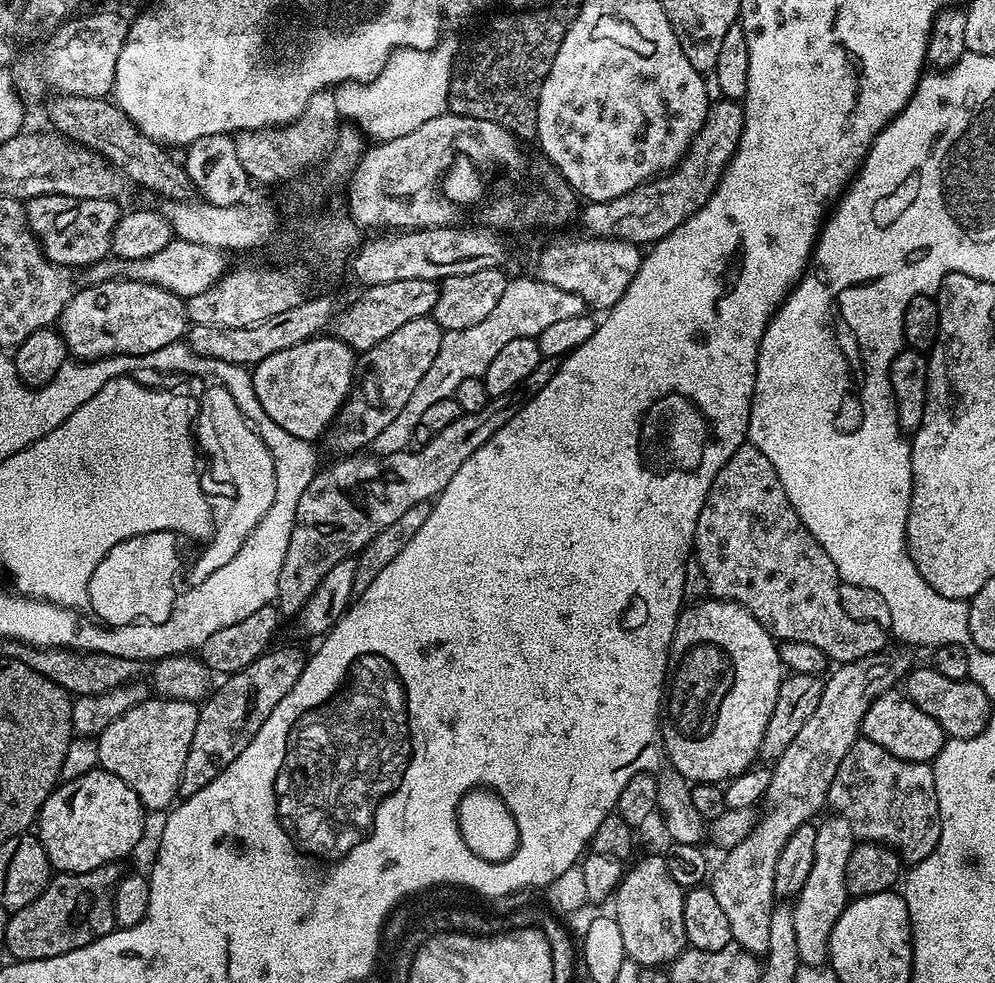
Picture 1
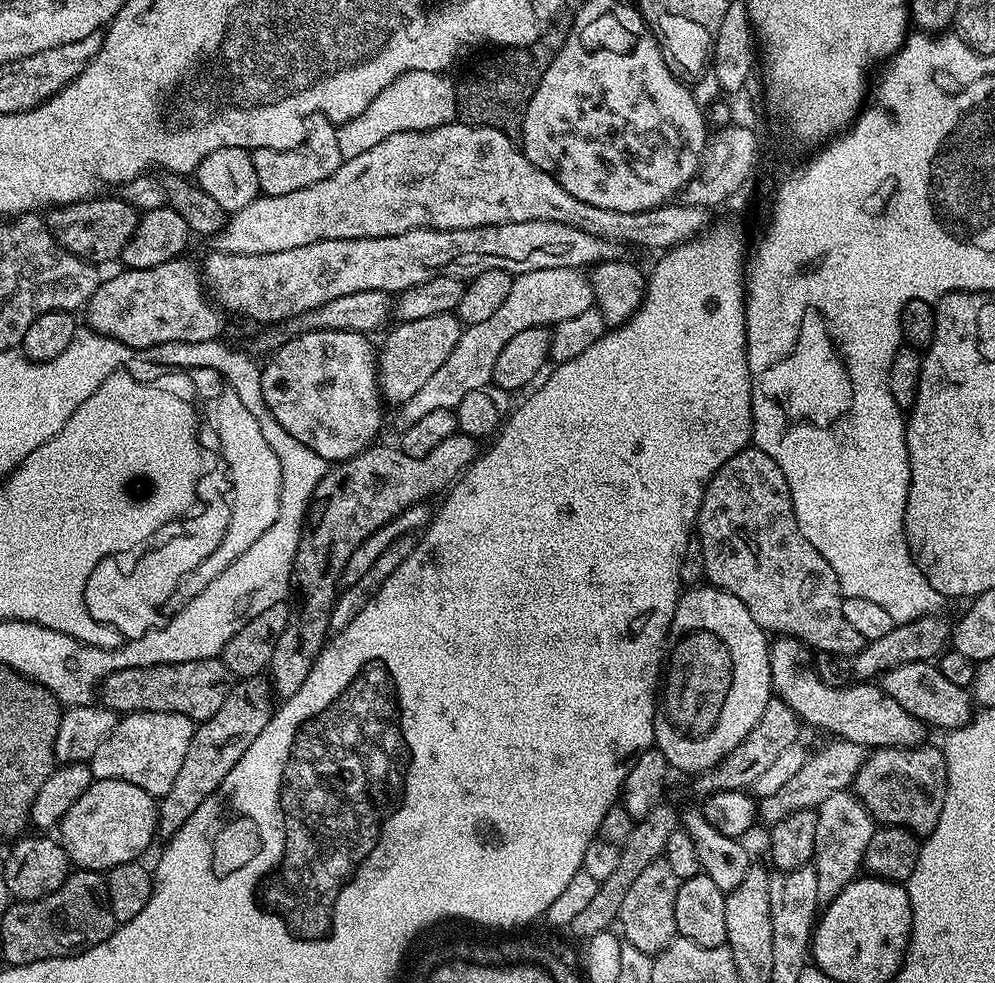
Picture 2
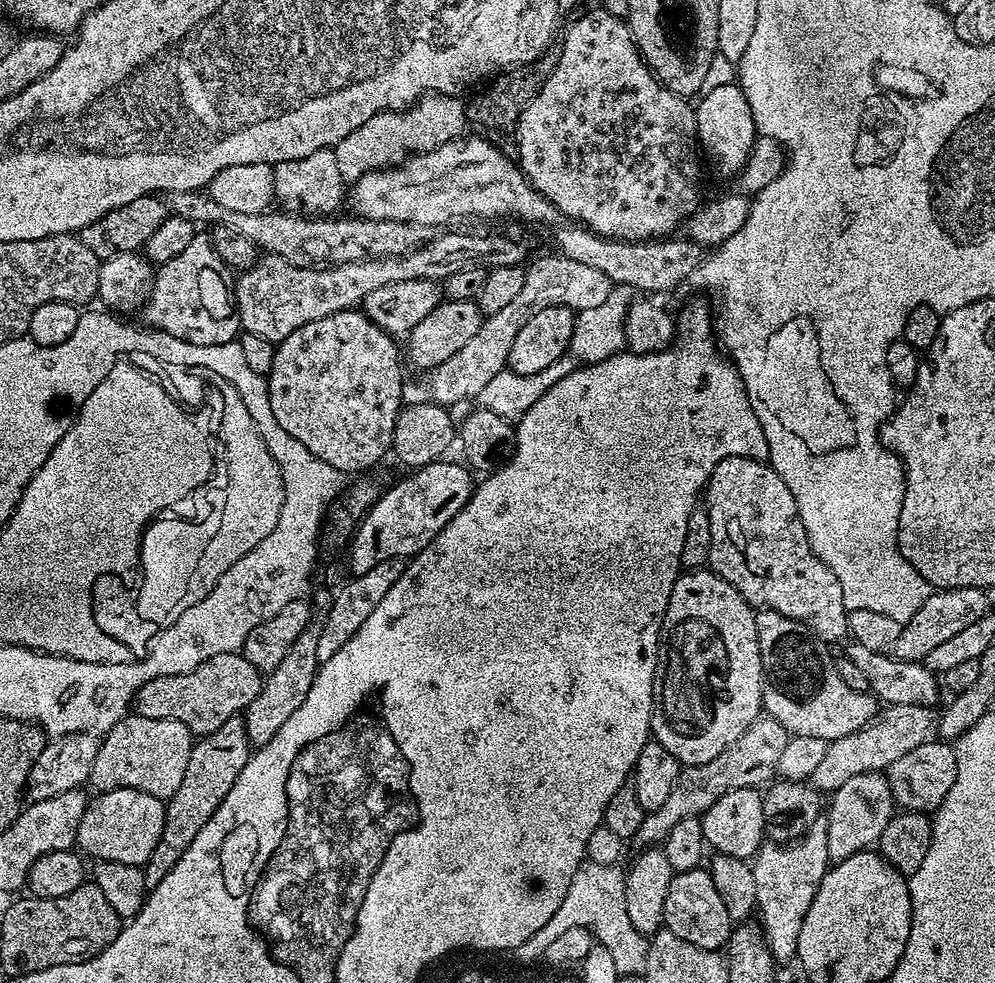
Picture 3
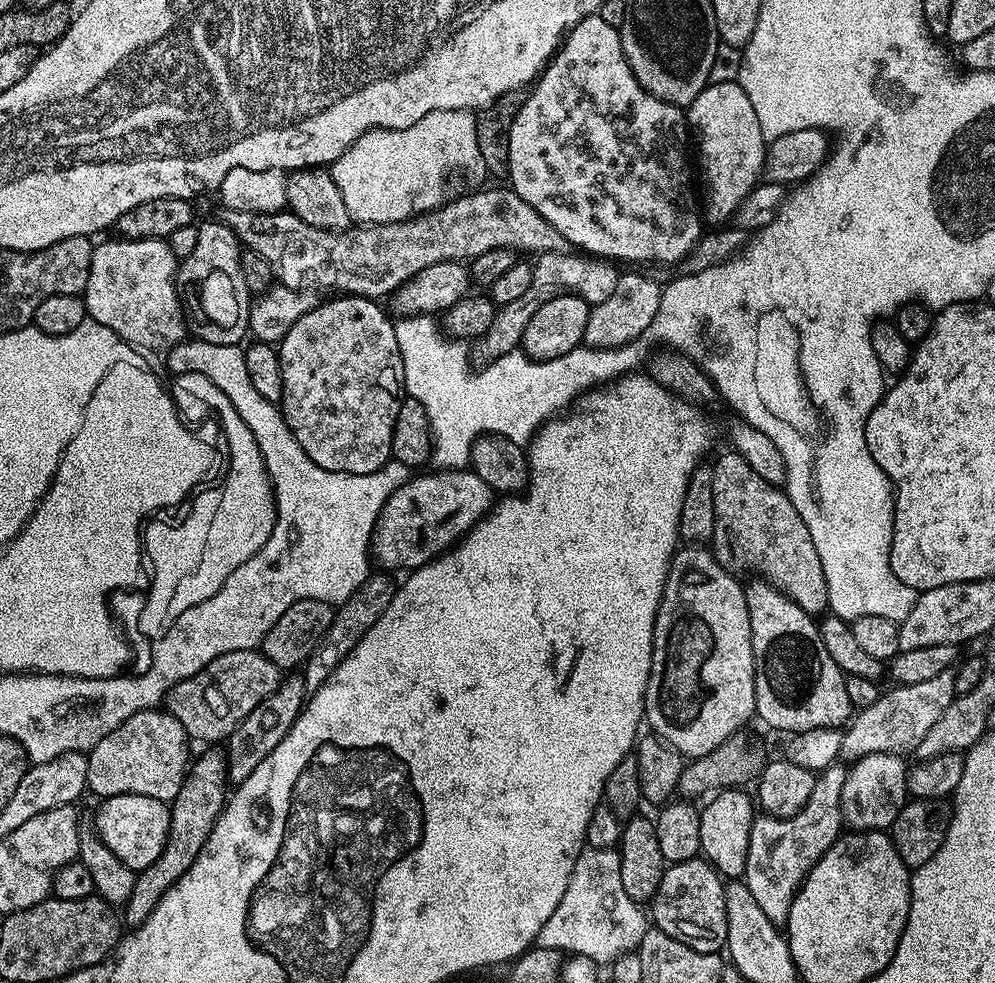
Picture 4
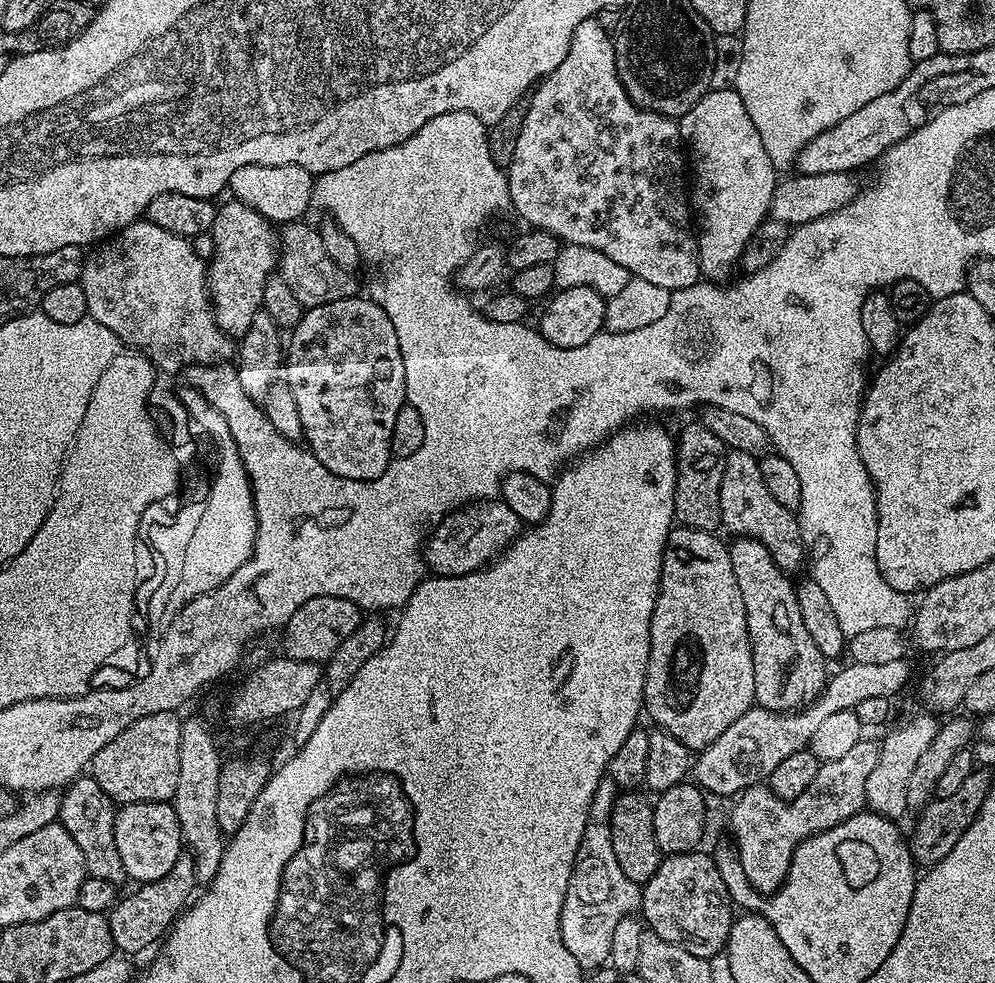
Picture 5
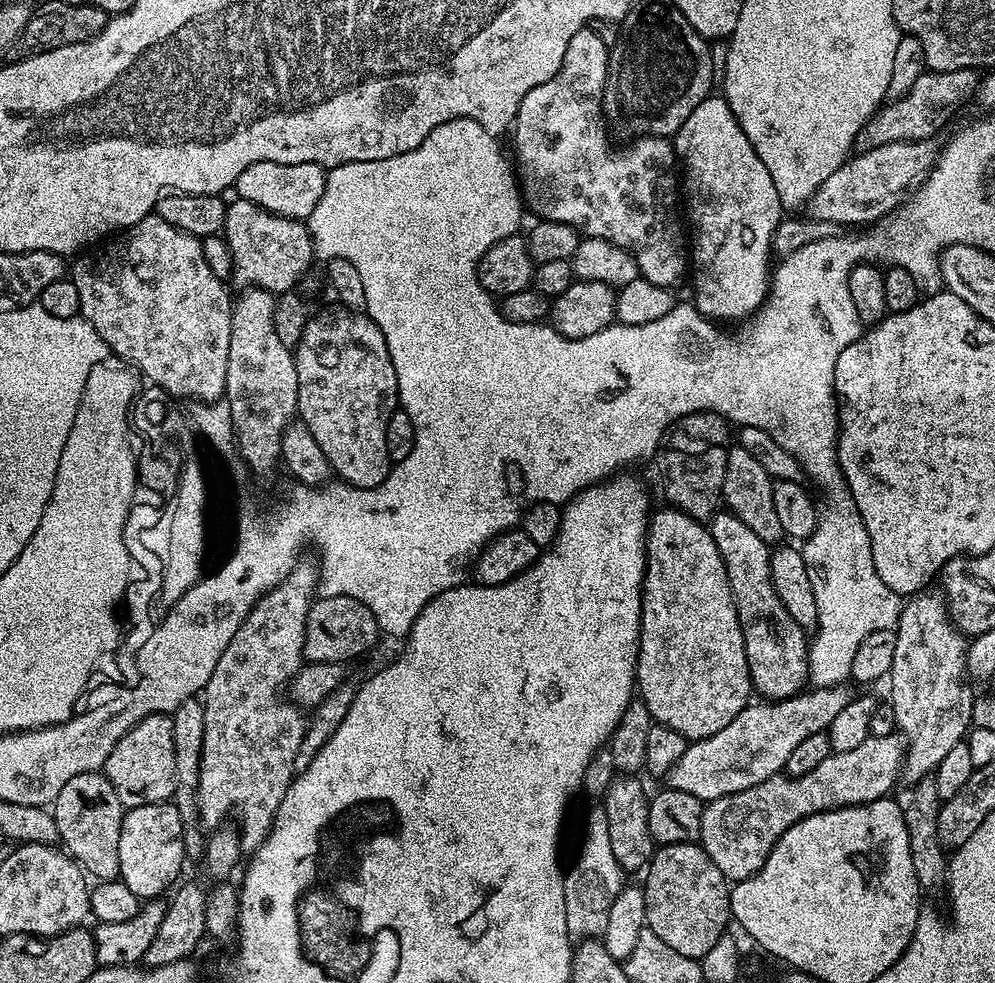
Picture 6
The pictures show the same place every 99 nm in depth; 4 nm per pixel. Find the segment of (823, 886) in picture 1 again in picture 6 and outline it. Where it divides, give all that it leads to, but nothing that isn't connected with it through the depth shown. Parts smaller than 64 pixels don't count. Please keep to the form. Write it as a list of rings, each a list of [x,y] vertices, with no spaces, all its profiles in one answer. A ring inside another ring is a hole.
[[[917,594],[907,601],[901,607],[900,620],[896,623],[895,634],[896,641],[894,642],[894,662],[890,673],[890,681],[892,680],[892,697],[890,703],[894,714],[896,715],[896,726],[899,735],[903,736],[906,745],[906,755],[904,758],[904,766],[902,769],[903,779],[909,782],[915,782],[927,777],[937,766],[938,762],[942,762],[942,758],[946,758],[949,750],[954,750],[954,746],[958,746],[967,737],[972,723],[972,703],[974,701],[974,693],[963,684],[966,680],[966,637],[963,632],[956,629],[951,616],[948,615],[948,602],[943,595],[928,596],[929,594]]]

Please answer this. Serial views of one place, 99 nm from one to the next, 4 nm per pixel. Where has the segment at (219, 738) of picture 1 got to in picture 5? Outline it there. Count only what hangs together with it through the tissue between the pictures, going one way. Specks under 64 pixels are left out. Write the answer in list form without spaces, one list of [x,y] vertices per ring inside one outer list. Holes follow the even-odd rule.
[[[181,854],[178,862],[174,862],[174,866],[170,866],[170,870],[162,874],[162,878],[139,885],[135,889],[137,892],[132,892],[129,896],[121,895],[112,905],[107,917],[113,945],[121,953],[132,954],[128,952],[140,952],[143,948],[150,947],[156,939],[157,943],[193,899],[197,888],[195,862],[190,855]]]

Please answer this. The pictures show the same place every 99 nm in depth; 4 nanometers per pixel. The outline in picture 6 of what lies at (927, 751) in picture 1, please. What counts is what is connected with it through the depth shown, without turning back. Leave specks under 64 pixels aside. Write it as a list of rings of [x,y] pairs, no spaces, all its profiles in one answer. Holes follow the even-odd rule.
[[[727,510],[717,511],[712,517],[710,531],[718,546],[718,554],[722,554],[726,578],[736,600],[736,613],[742,626],[746,662],[755,695],[768,702],[801,695],[809,683],[810,640],[805,629],[800,628],[790,614],[786,614],[786,606],[782,606],[782,598],[778,598],[774,590],[774,582],[770,578],[772,555],[769,544],[758,538],[758,534],[754,534],[754,530],[750,530],[742,518]]]

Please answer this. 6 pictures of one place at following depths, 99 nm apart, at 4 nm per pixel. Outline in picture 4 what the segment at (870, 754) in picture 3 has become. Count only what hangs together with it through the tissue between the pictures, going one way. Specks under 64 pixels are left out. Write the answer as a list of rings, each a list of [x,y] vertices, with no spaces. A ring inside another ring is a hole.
[[[944,668],[942,674],[929,678],[926,682],[914,682],[892,686],[881,691],[874,706],[861,708],[851,721],[852,729],[844,732],[844,752],[852,758],[869,756],[871,752],[889,752],[895,756],[915,753],[918,742],[926,738],[926,733],[946,706],[956,697],[956,674],[952,668]]]

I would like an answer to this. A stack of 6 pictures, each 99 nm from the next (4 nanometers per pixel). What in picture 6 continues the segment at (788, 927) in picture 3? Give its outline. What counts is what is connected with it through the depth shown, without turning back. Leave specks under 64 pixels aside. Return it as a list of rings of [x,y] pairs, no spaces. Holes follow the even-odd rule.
[[[893,734],[874,738],[868,735],[859,746],[854,746],[854,750],[833,752],[806,774],[771,776],[750,789],[709,800],[704,805],[699,843],[729,881],[750,878],[762,870],[778,838],[802,818],[885,799],[896,779],[901,779],[905,755],[903,736]]]

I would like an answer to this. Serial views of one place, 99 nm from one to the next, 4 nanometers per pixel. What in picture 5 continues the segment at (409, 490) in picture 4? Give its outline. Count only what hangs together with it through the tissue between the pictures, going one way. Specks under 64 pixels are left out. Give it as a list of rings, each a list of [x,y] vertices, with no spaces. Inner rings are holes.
[[[493,498],[487,502],[473,502],[463,510],[449,512],[443,520],[431,529],[432,537],[425,539],[422,544],[424,563],[437,576],[465,576],[471,572],[478,572],[493,558],[500,555],[509,544],[514,543],[522,531],[522,521],[510,506],[506,506],[503,499]]]

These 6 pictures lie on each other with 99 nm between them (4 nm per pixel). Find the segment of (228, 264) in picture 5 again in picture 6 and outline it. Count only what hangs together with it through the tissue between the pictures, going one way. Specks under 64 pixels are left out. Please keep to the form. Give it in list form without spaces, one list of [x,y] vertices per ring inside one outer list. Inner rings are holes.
[[[239,198],[233,201],[228,204],[222,233],[230,246],[231,283],[236,283],[240,290],[267,288],[273,294],[293,291],[296,283],[307,274],[308,267],[314,264],[307,223],[267,212],[254,206],[254,202]]]

